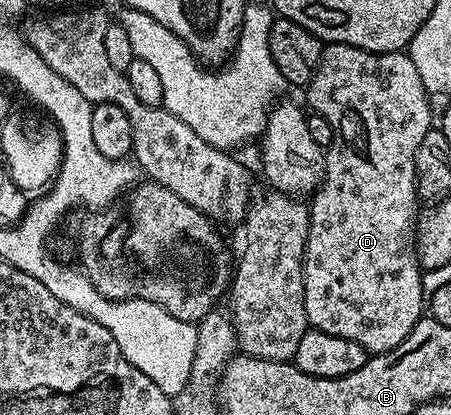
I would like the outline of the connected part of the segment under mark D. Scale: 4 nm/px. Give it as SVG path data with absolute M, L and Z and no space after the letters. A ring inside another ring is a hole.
M331 42L323 45L320 64L312 76L312 80L304 87L306 94L305 105L313 113L324 116L328 124L332 124L335 138L325 147L326 171L318 189L309 199L310 227L308 228L308 240L302 257L302 279L304 280L304 312L306 321L311 327L320 332L328 332L332 336L344 336L344 340L356 340L366 350L367 355L383 354L400 344L408 332L424 316L424 295L422 293L423 269L416 253L416 242L412 237L412 231L419 217L418 202L420 203L420 191L418 177L416 176L416 148L420 148L424 136L432 129L430 122L431 95L424 88L424 80L420 80L420 72L416 72L416 64L412 64L409 53L395 52L392 54L377 54L367 52L355 46L349 46L343 42Z

